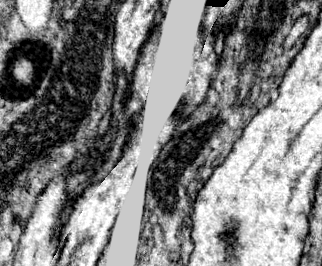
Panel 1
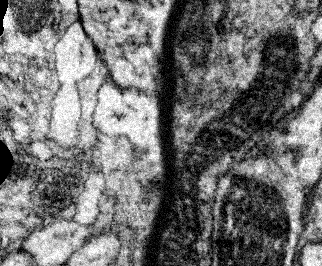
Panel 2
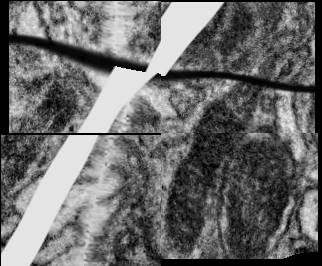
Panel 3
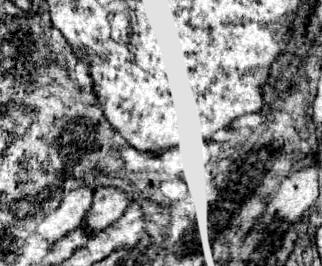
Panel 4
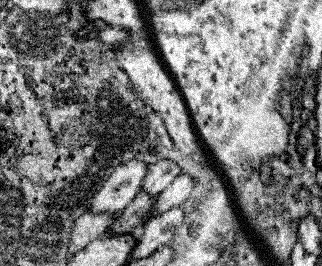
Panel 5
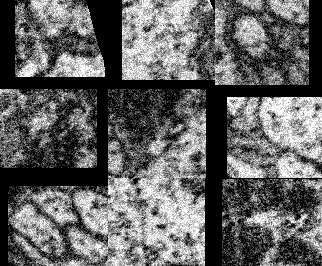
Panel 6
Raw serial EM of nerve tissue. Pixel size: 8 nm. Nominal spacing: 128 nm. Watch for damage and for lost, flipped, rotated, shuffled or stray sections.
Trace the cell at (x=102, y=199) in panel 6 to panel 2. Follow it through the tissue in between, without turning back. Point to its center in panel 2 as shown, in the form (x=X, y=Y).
(x=49, y=245)

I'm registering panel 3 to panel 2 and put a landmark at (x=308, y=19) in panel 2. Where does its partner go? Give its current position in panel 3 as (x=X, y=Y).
(x=302, y=15)

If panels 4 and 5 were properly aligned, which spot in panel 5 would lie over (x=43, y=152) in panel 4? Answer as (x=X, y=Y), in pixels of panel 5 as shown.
(x=63, y=143)

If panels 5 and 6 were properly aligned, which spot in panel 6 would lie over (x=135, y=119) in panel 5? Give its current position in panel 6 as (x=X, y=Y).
(x=142, y=105)

